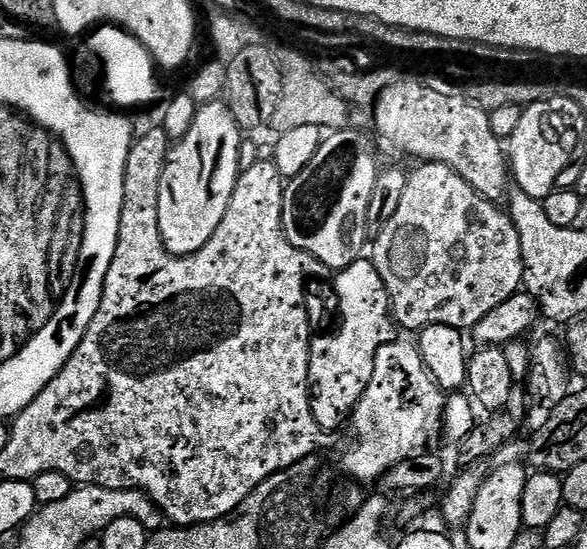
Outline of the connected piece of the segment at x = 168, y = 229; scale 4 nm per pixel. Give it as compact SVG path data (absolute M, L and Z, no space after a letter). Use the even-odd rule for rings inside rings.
M212 102L204 103L198 109L188 132L172 143L161 174L161 194L157 202L161 238L169 254L194 256L197 250L201 250L201 246L209 242L209 238L213 238L217 226L221 226L221 218L225 218L225 210L229 210L235 183L239 181L239 151L244 137L235 116L226 103Z

